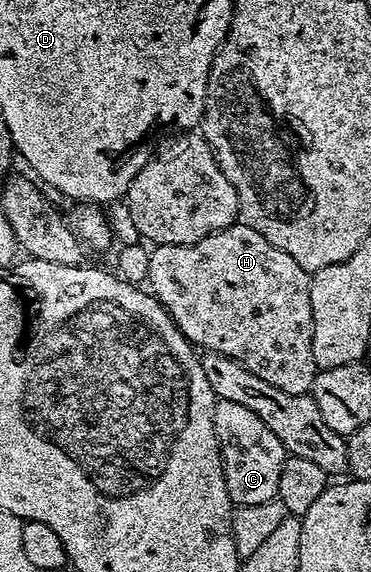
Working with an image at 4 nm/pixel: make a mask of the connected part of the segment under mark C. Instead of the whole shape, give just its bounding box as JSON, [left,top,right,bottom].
[213,400,289,506]

